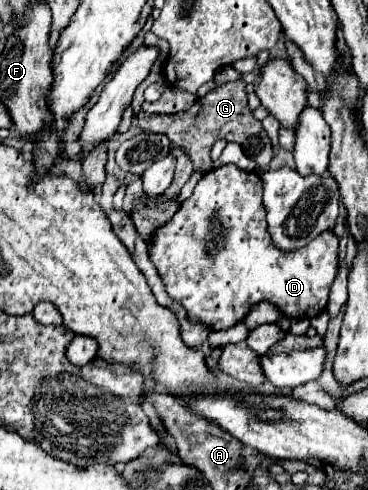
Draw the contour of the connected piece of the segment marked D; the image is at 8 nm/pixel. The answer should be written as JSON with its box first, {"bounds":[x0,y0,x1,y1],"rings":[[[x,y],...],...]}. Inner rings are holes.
{"bounds":[148,164,338,330],"rings":[[[234,164],[206,172],[194,188],[194,194],[180,204],[172,220],[152,234],[148,250],[166,294],[186,310],[190,322],[204,324],[210,330],[236,326],[262,300],[272,302],[286,318],[312,318],[326,308],[328,292],[338,272],[338,238],[334,232],[320,234],[312,244],[296,252],[282,252],[272,244],[262,206],[262,178],[258,172],[246,172]]]}

